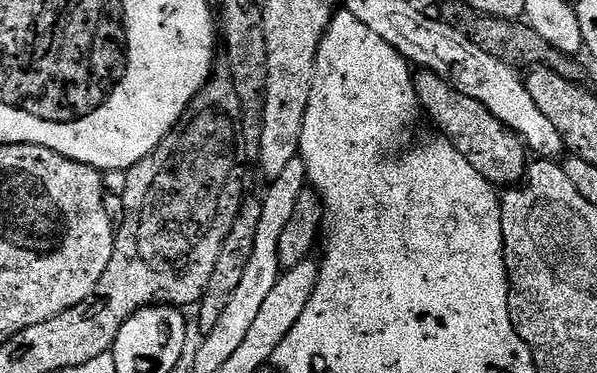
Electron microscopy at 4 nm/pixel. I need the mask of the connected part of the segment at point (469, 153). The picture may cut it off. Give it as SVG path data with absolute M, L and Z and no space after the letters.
M419 71L413 77L415 95L418 104L439 124L444 138L455 149L469 159L471 166L476 169L486 181L496 187L511 187L522 182L529 164L529 150L523 140L510 129L493 111L489 111L477 101L471 99L457 87L453 87L441 75L430 71Z

